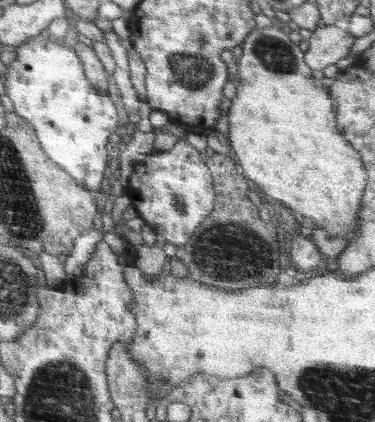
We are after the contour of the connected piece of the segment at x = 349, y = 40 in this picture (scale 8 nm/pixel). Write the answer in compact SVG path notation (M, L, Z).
M326 25L314 29L309 39L310 46L305 59L314 70L321 70L336 64L347 56L356 37L336 25Z

